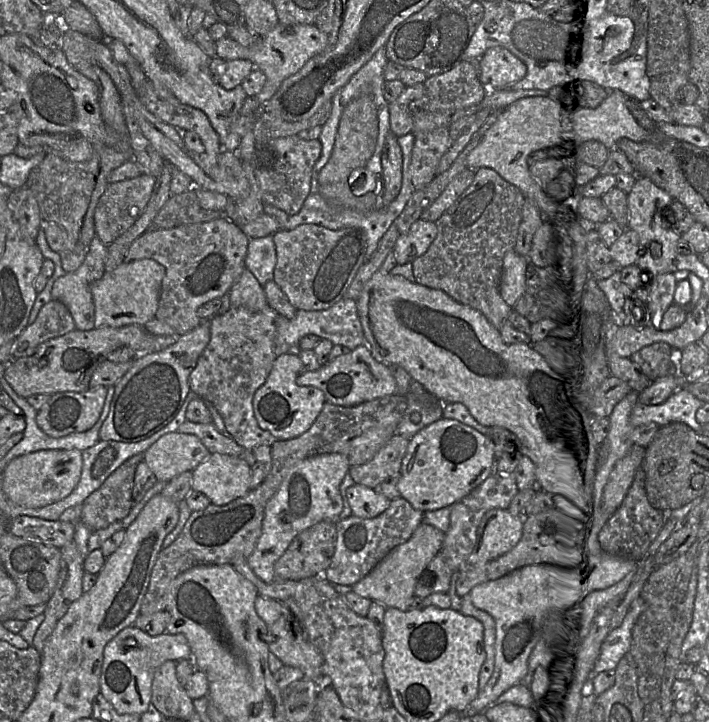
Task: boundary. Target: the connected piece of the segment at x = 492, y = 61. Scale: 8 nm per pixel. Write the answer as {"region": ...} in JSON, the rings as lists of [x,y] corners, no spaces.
{"region":[[[489,48],[479,59],[479,80],[484,86],[485,96],[497,89],[509,88],[527,73],[526,65],[506,48]]]}

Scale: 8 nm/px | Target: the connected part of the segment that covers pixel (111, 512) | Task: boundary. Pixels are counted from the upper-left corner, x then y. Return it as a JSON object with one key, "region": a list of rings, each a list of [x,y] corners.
{"region":[[[137,454],[122,463],[101,485],[87,497],[82,504],[81,522],[92,532],[105,529],[109,525],[124,519],[133,507],[132,491],[137,465],[144,459]]]}

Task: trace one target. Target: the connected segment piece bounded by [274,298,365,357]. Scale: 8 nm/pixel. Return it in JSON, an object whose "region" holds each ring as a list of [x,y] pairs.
{"region":[[[342,298],[335,305],[325,310],[297,310],[292,319],[277,314],[274,324],[276,327],[274,352],[277,357],[289,353],[292,346],[299,346],[300,339],[309,334],[330,340],[334,345],[345,346],[350,350],[365,344],[365,335],[357,312],[357,302],[351,298]]]}

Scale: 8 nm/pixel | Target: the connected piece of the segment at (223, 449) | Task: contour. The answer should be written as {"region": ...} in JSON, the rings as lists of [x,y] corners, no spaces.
{"region":[[[186,420],[177,431],[197,436],[211,454],[221,453],[242,458],[242,454],[246,450],[233,438],[222,435],[213,423],[193,423]]]}

